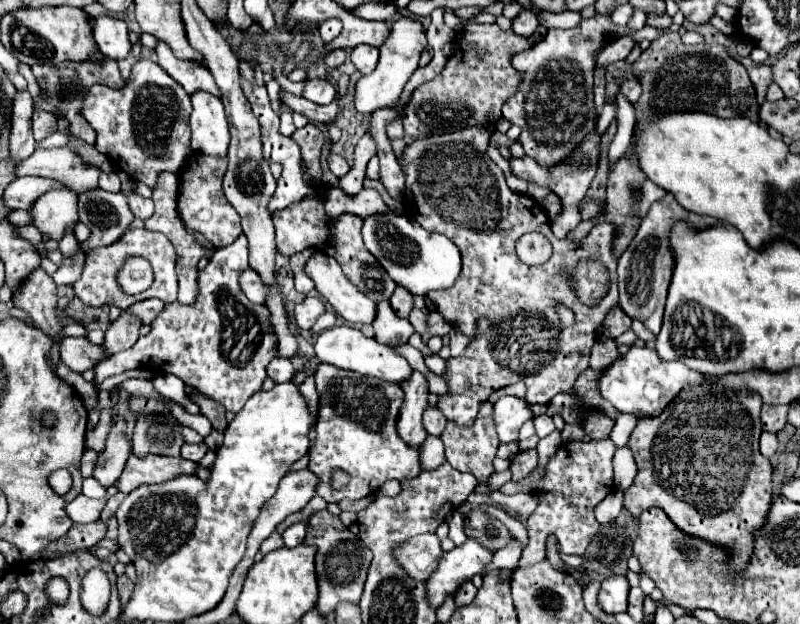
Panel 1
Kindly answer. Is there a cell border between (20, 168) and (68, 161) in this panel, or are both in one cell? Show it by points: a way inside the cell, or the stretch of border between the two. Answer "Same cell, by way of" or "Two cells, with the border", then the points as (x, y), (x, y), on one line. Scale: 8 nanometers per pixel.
Same cell, by way of (44, 162)

